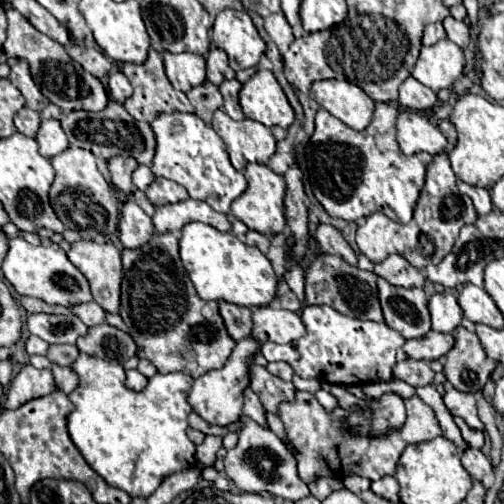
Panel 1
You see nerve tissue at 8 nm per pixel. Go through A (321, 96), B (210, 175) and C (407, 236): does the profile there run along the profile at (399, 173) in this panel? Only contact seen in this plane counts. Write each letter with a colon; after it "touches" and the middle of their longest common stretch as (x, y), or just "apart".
A: touches (345, 123)
B: apart
C: touches (414, 206)

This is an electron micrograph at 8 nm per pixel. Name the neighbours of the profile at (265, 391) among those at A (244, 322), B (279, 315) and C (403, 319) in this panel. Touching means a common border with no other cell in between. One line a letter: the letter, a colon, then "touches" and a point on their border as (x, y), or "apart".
A: apart
B: apart
C: apart

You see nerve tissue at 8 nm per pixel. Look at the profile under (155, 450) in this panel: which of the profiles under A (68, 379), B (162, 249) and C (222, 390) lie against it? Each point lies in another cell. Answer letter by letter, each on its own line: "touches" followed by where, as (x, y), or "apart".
A: touches (78, 379)
B: touches (177, 371)
C: touches (188, 394)

